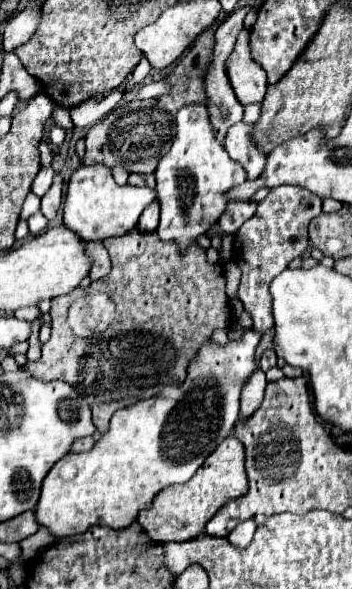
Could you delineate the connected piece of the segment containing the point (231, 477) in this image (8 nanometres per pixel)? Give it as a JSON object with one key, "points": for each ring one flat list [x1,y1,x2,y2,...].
{"points":[[229,436,227,440,223,440,223,444,219,444,219,448,215,448,215,452,207,456,205,464,189,482,167,486,163,488,163,492,157,492,151,506,139,512,137,522,155,542,187,542,197,538,199,534,203,534,205,524,223,504,247,492,247,476,243,462,243,444,235,436]]}

